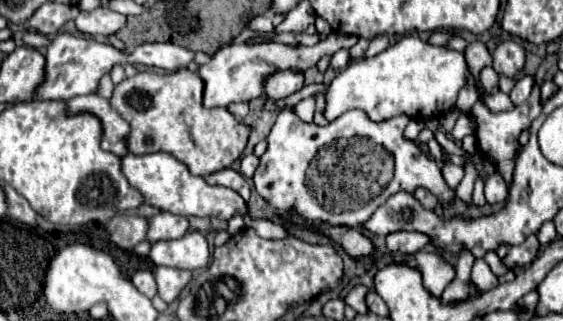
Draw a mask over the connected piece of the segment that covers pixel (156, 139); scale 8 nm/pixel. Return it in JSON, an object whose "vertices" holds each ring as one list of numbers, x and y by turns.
{"vertices":[[186,67,172,73,142,71,114,85,110,105,130,123,128,151,134,155,166,151,200,177,230,167,244,151,250,127,234,119,228,109,206,109,200,103,202,93,202,79]]}

